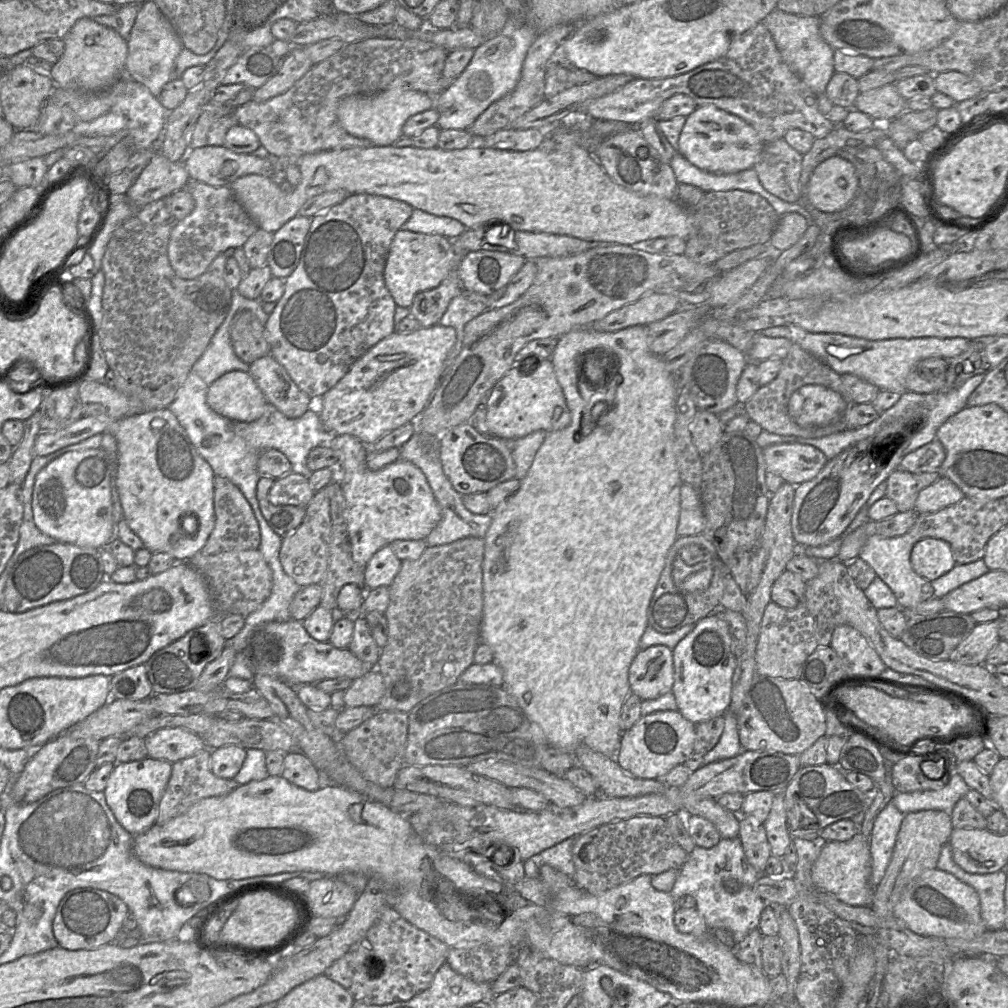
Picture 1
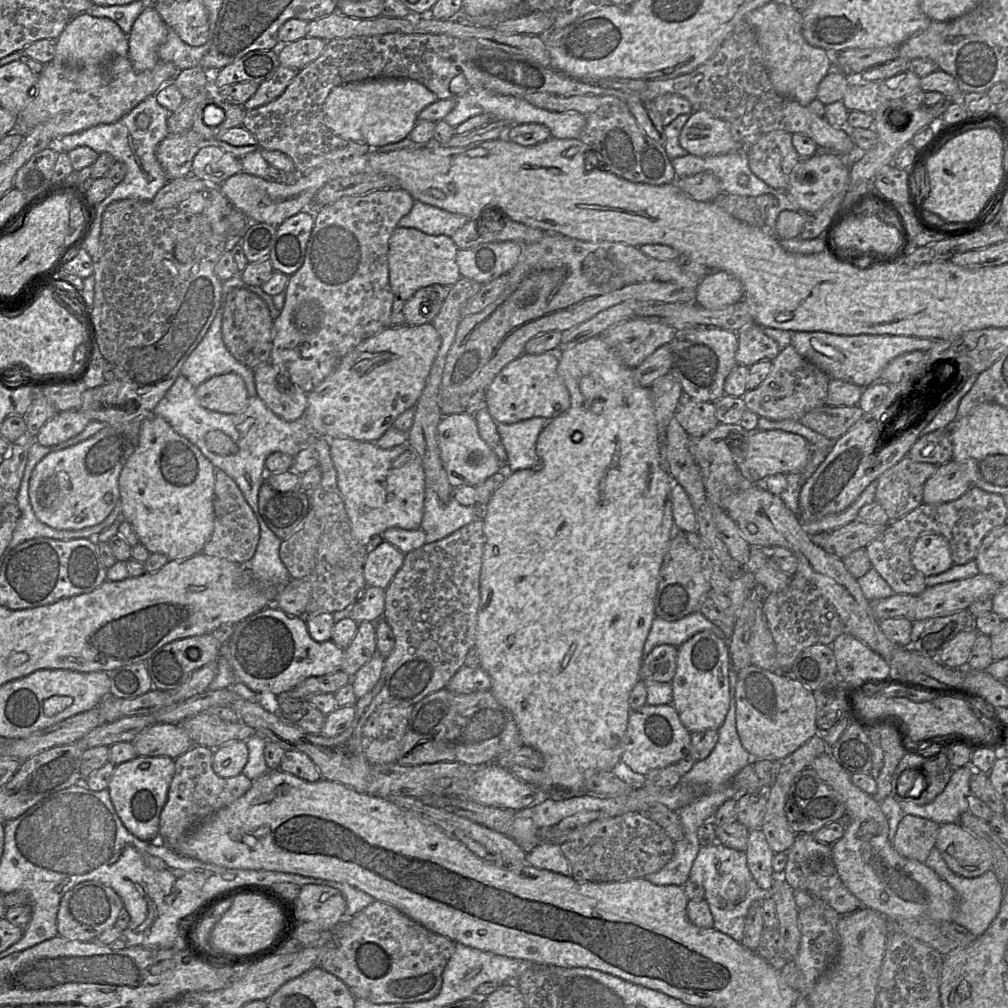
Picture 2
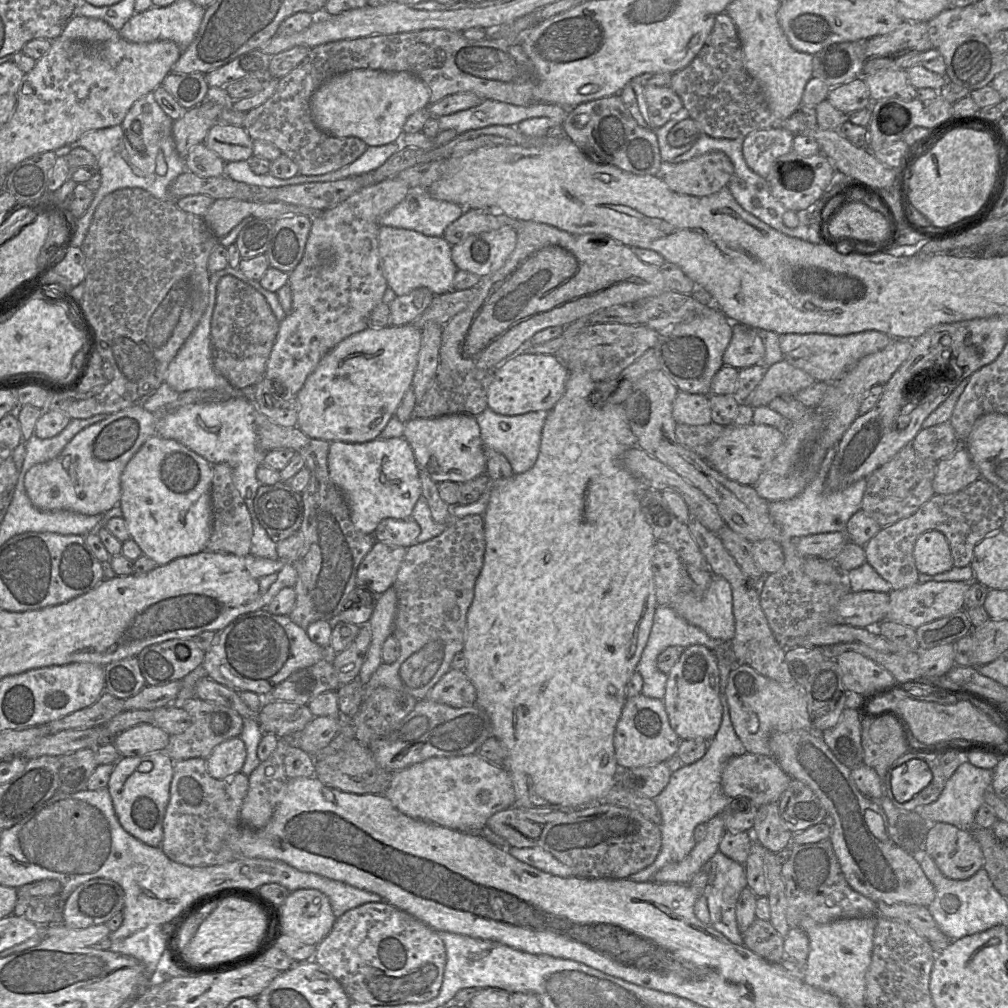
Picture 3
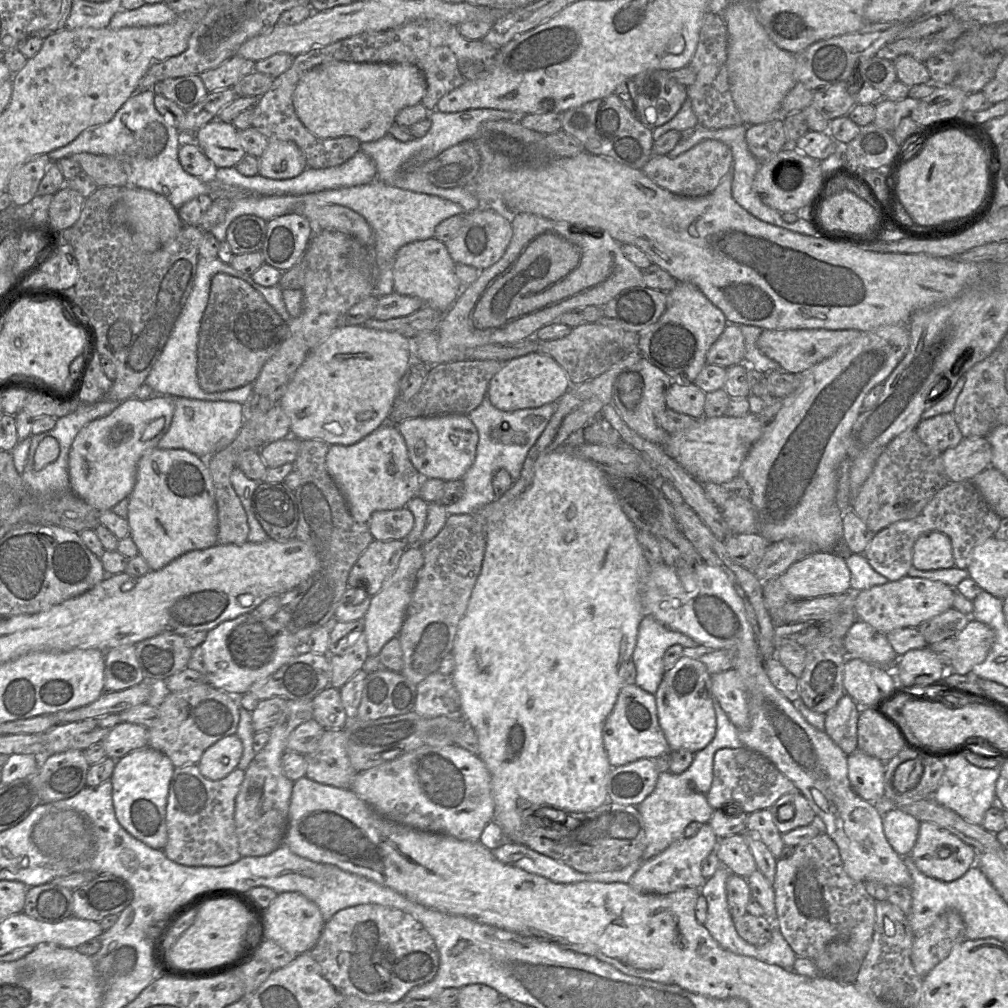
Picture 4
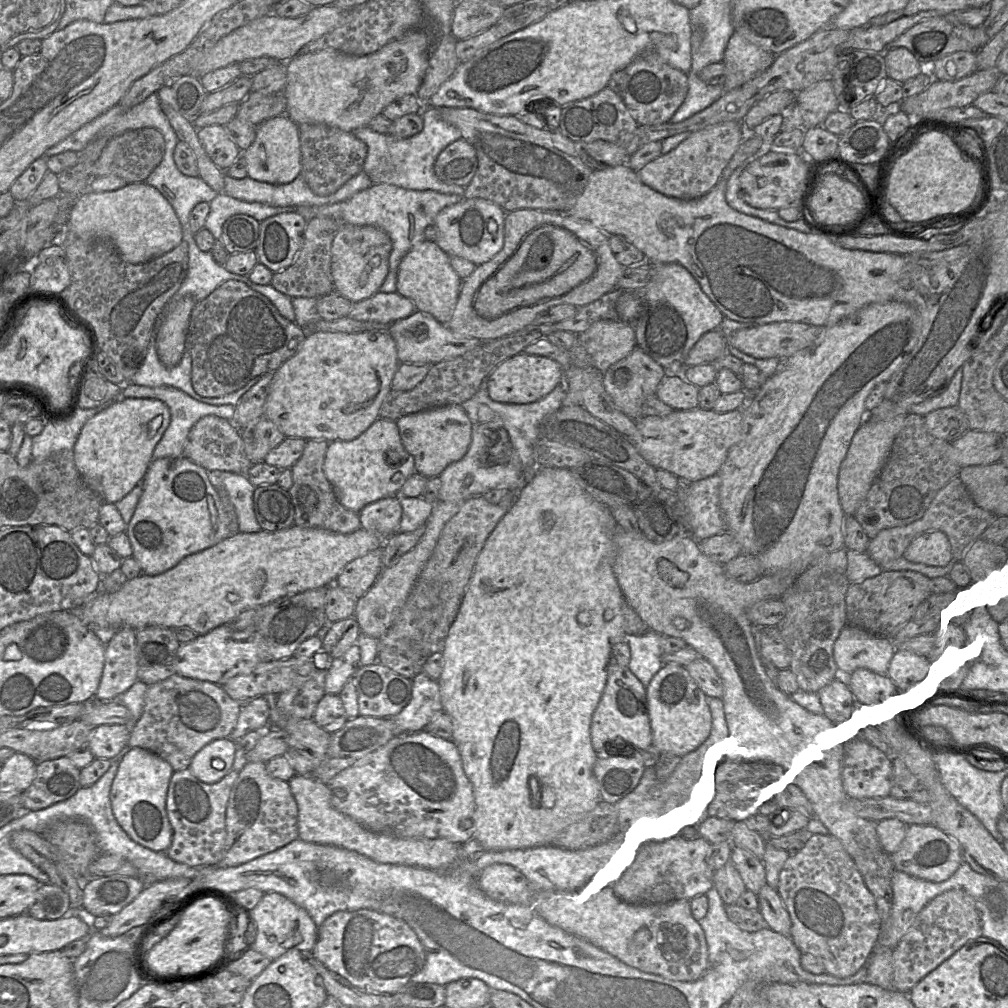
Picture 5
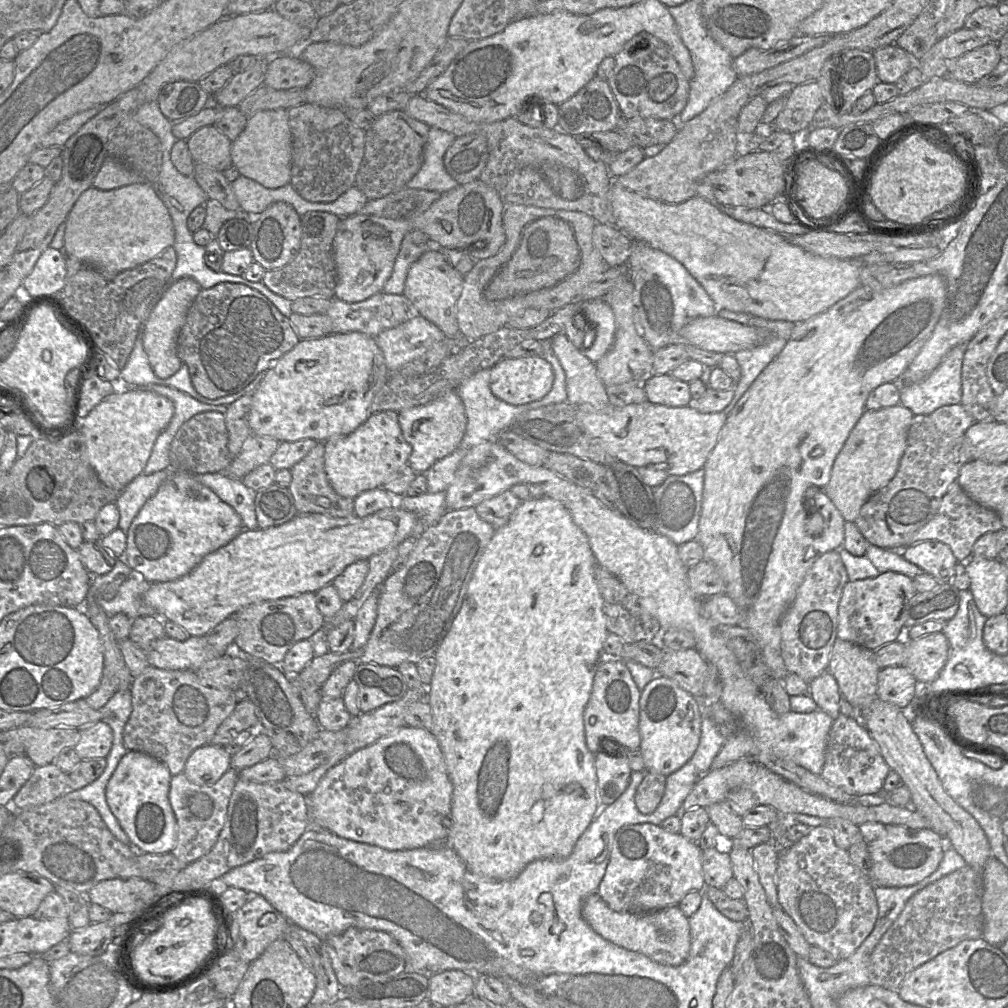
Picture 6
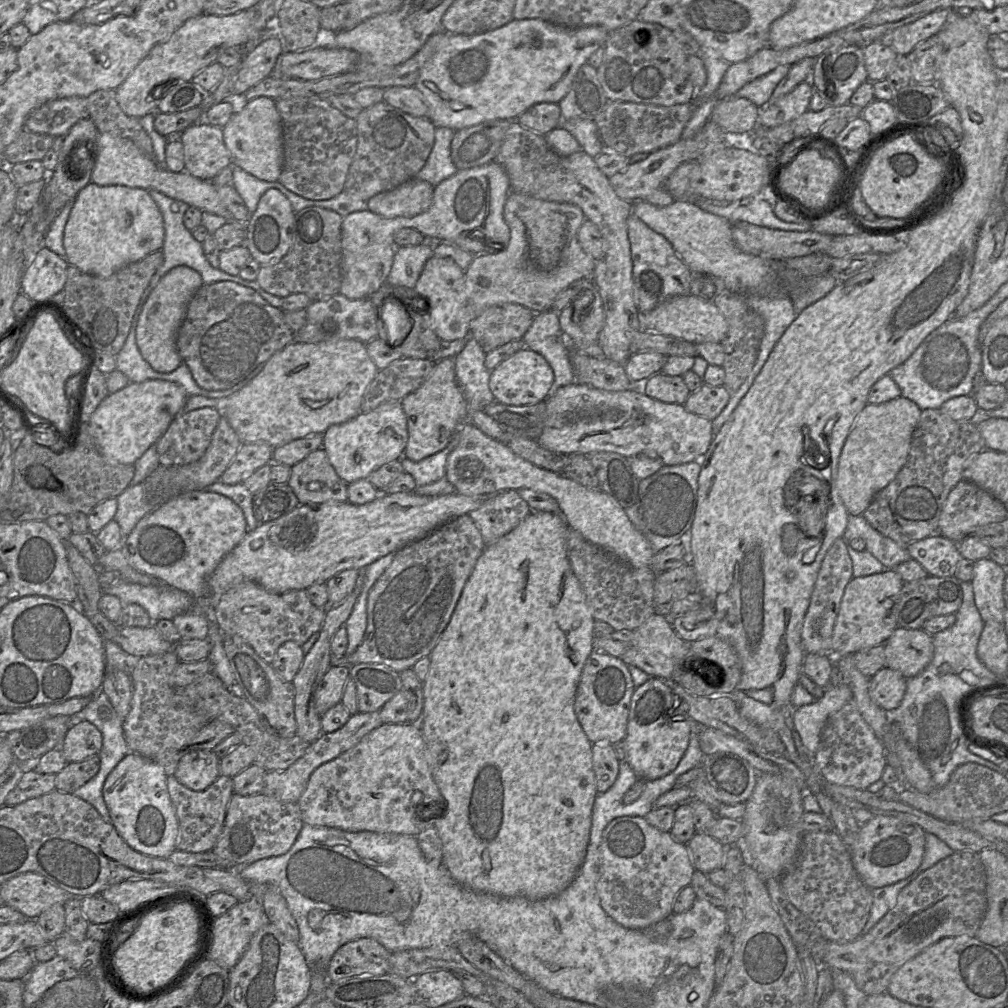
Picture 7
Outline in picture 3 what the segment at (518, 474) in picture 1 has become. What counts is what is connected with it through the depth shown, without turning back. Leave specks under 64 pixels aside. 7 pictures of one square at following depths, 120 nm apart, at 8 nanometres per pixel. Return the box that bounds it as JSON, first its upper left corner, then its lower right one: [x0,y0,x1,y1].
[475,407,549,474]

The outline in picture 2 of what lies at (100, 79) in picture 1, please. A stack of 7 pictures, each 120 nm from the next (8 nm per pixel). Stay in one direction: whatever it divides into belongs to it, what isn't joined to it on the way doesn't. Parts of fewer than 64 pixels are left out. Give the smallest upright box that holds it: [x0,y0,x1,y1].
[52,13,128,67]

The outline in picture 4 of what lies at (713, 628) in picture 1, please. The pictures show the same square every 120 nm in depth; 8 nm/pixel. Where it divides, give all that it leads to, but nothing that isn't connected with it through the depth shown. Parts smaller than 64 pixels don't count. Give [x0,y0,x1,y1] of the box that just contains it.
[655,655,716,754]

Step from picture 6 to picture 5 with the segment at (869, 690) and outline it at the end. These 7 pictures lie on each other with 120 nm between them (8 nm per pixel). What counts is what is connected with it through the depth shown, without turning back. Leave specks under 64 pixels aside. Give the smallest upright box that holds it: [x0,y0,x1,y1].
[834,625,896,677]

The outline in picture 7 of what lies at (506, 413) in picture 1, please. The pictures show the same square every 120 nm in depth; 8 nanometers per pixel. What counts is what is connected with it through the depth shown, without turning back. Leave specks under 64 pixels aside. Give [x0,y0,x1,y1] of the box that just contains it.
[489,348,554,406]

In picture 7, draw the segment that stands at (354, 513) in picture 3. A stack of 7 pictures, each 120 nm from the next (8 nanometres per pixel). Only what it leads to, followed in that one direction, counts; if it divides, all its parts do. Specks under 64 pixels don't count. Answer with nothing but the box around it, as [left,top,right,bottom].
[323,401,408,483]

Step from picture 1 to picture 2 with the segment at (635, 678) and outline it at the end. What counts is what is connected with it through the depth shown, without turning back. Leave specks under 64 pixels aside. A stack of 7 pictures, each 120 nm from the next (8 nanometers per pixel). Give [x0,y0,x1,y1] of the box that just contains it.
[640,645,677,683]

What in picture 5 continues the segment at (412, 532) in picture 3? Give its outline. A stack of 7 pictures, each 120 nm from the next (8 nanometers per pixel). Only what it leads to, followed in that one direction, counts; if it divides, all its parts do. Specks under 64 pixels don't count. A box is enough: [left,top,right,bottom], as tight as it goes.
[360,496,402,538]

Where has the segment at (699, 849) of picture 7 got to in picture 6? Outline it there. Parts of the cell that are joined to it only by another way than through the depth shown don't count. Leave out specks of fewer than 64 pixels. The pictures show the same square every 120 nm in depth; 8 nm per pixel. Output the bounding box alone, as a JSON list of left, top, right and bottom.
[702,848,733,890]

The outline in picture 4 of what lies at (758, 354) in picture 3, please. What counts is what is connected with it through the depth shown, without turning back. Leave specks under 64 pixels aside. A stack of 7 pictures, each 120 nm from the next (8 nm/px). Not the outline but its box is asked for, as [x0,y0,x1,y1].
[706,324,745,369]

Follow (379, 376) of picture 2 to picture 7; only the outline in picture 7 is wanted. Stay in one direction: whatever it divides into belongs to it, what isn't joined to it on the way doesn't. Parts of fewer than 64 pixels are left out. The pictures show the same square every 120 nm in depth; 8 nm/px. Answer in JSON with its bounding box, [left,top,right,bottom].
[221,339,378,448]

